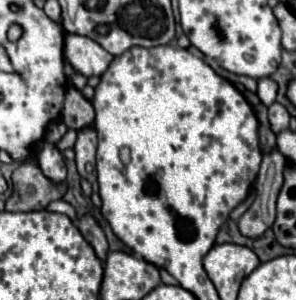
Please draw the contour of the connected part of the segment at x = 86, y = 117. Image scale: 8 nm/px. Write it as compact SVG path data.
M72 86L66 92L62 122L72 130L84 130L84 128L90 128L94 124L92 104L82 96L80 90L76 90Z

